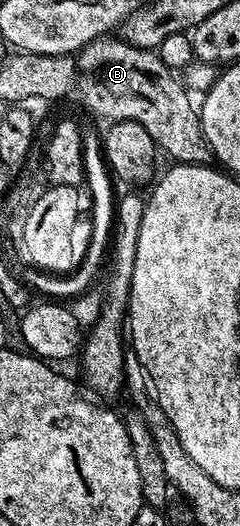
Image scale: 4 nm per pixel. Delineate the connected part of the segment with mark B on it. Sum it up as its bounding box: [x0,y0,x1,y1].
[74,38,212,164]

